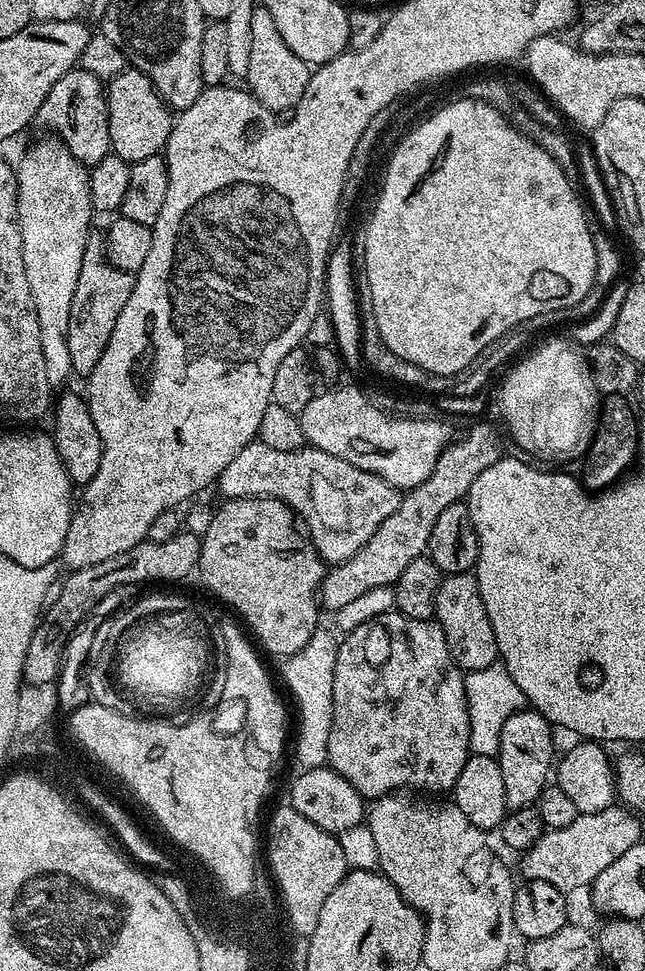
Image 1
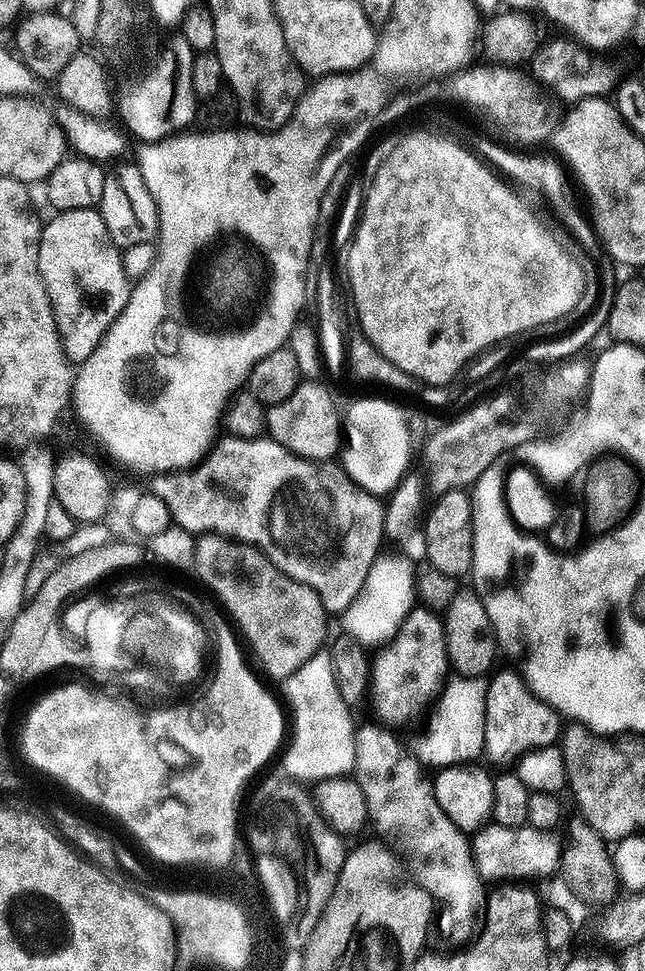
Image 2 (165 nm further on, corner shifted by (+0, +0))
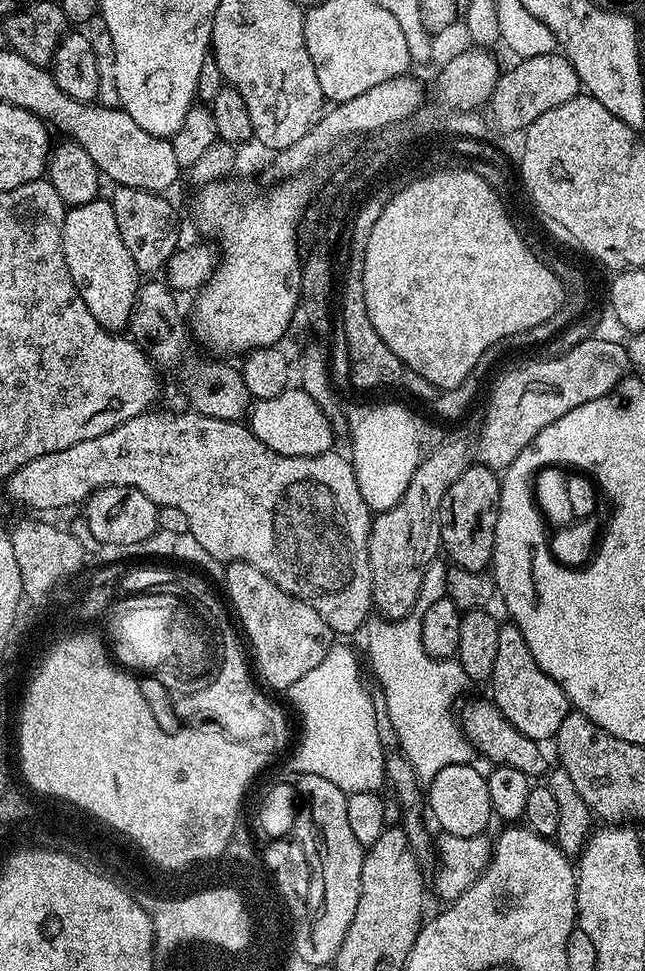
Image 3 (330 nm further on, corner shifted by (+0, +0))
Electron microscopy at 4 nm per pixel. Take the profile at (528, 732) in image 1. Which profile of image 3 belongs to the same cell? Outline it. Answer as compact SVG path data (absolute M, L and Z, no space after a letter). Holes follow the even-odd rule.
M511 622L500 625L498 634L498 658L494 658L494 670L490 681L491 703L526 738L537 742L551 741L570 711L568 695L554 678L550 678L534 662L534 656L526 646L526 640Z

